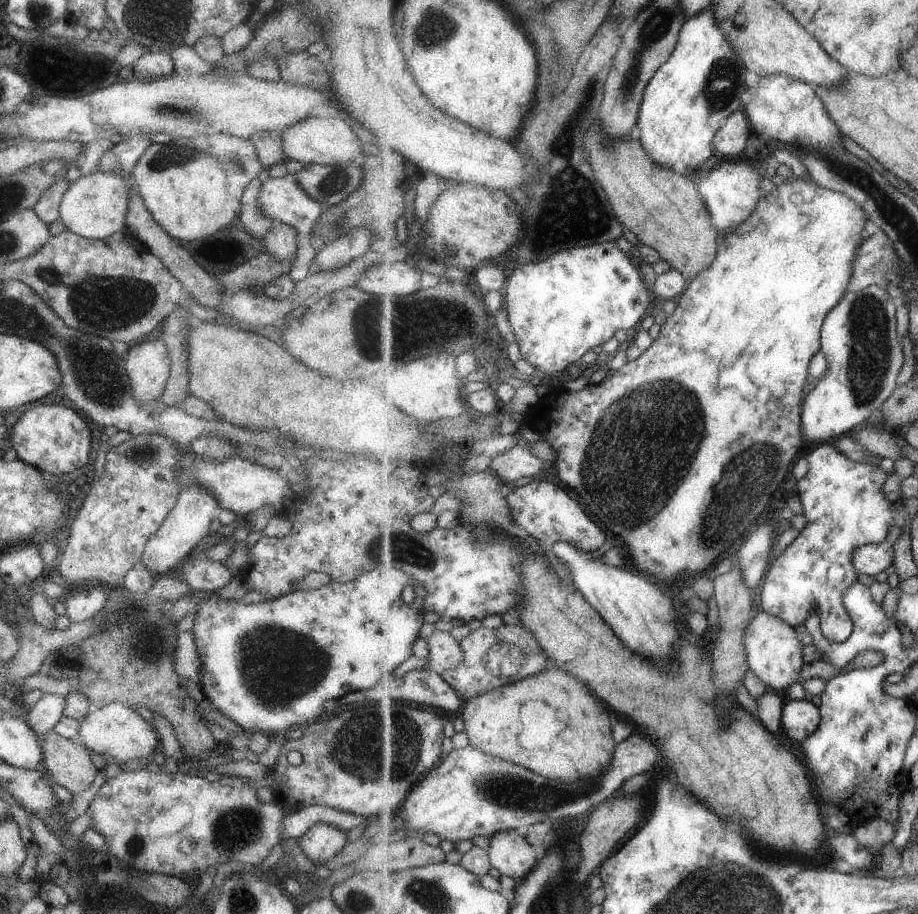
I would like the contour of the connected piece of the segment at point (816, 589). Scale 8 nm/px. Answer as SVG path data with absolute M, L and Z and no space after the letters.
M829 442L807 447L805 455L809 469L796 484L796 496L807 526L773 560L761 588L761 607L795 628L806 625L811 614L819 612L823 636L842 643L855 631L843 604L847 588L859 580L853 554L859 546L886 541L901 501L889 500L885 482L890 476L875 461L853 462Z

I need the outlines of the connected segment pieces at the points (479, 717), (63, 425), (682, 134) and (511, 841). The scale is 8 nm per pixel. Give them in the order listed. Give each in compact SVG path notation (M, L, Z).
M550 659L543 672L537 672L535 676L524 680L511 680L506 686L465 702L461 717L469 745L475 746L477 750L485 750L487 754L525 766L545 778L573 783L581 778L595 778L613 758L617 742L613 738L609 710L589 690L589 684L585 684L573 678L569 672L561 670L559 664Z
M57 404L39 405L24 411L9 430L9 442L17 459L52 475L70 473L85 467L91 444L90 432L83 418L72 409Z
M712 3L699 14L687 18L673 55L655 72L647 84L638 115L639 132L633 134L633 138L643 144L651 160L659 164L661 168L692 175L697 166L703 166L703 162L707 162L715 154L713 150L715 136L727 120L735 112L746 110L745 92L747 89L745 88L747 88L747 68L741 62L741 58L735 54L735 50L731 50L731 44L727 40L722 24L719 23Z
M505 830L492 837L488 854L492 867L501 875L510 877L515 882L521 882L531 872L535 872L541 850L531 846L527 838L524 838L523 832Z

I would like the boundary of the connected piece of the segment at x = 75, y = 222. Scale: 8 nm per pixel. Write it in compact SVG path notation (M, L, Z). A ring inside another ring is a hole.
M93 171L81 175L67 187L58 204L57 220L65 231L86 239L104 239L120 231L125 224L130 184L121 176Z

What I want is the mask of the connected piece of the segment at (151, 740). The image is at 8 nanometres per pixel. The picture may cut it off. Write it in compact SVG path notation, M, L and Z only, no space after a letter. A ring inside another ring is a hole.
M120 703L105 704L98 710L89 711L79 721L76 740L87 751L111 756L122 764L136 758L150 759L160 747L159 737L154 728L142 720L131 707Z

